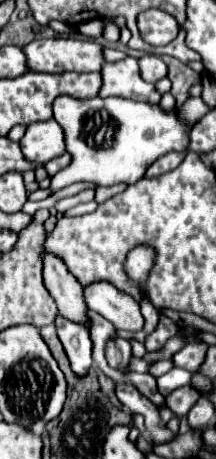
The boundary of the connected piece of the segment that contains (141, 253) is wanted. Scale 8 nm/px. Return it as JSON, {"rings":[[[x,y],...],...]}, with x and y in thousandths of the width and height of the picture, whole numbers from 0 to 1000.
{"rings":[[[630,538],[593,551],[593,569],[583,569],[593,599],[630,612],[657,612],[704,586],[704,573],[713,573],[713,547],[685,538]]]}

